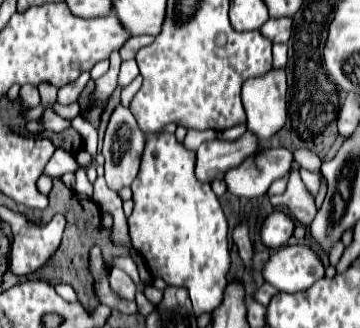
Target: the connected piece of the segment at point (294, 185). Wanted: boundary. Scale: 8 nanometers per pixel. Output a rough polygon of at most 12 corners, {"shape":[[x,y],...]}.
{"shape":[[299,171],[289,177],[287,191],[271,197],[295,221],[309,225],[317,213],[315,199]]}

